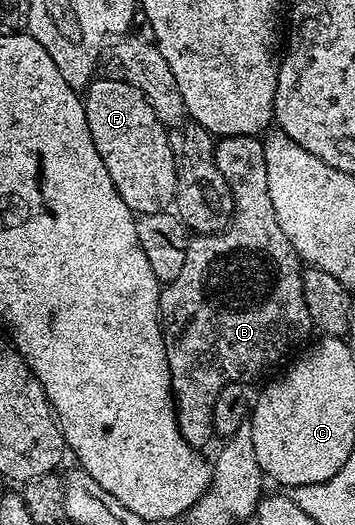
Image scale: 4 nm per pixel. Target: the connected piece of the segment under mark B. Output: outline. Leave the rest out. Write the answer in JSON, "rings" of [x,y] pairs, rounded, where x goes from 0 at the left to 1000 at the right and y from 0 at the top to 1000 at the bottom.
{"rings":[[[704,255],[637,259],[606,272],[603,284],[614,328],[625,328],[654,368],[654,419],[617,446],[532,451],[513,518],[451,554],[451,627],[462,630],[479,693],[496,806],[518,836],[555,853],[603,834],[603,762],[637,731],[707,730],[707,720],[727,718],[752,697],[806,680],[834,651],[865,653],[885,636],[873,587],[856,577],[851,501],[817,457],[806,457],[806,442],[783,434],[783,411],[772,411],[772,389],[761,389],[741,269]]]}

